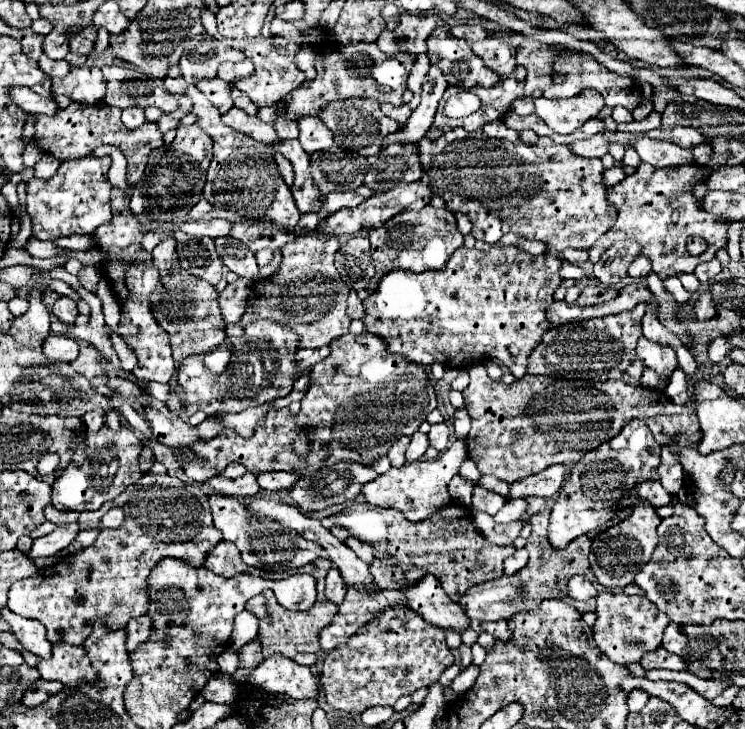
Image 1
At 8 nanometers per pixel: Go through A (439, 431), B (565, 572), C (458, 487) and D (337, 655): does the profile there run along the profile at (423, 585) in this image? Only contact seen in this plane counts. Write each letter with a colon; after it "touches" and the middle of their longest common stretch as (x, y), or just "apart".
A: apart
B: touches (464, 609)
C: apart
D: touches (423, 619)

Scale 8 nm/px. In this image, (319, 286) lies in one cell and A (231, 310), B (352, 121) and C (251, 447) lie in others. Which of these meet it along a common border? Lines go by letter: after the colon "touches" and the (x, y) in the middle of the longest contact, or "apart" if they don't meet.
A: touches (245, 308)
B: apart
C: touches (339, 337)

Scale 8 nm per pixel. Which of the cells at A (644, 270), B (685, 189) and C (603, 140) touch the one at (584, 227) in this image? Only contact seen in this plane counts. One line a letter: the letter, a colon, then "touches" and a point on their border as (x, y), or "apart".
A: apart
B: touches (614, 222)
C: touches (576, 154)

